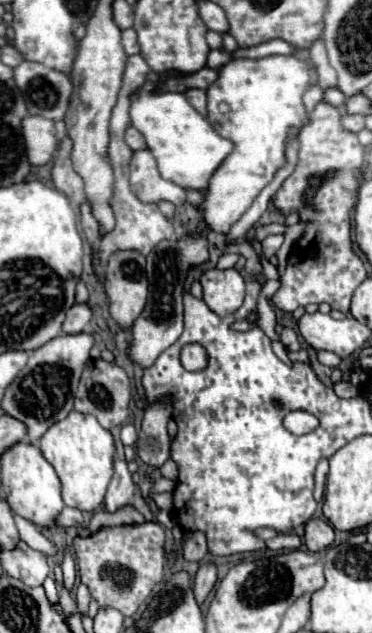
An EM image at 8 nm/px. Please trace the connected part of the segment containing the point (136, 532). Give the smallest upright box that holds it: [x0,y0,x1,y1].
[74,522,164,616]

